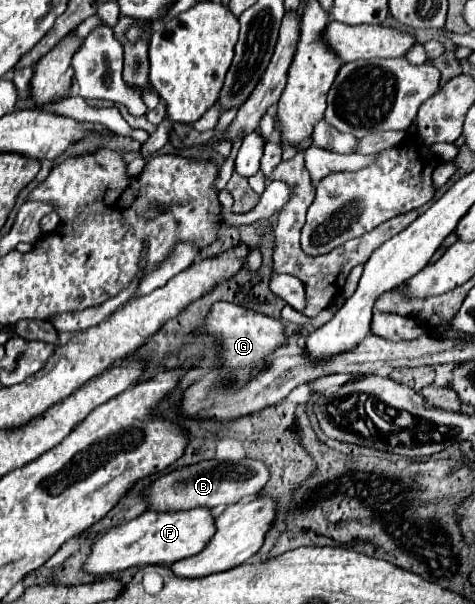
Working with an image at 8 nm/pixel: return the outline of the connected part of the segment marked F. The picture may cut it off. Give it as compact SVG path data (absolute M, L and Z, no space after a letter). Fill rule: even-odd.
M195 507L177 513L159 513L149 509L135 519L109 529L101 539L97 539L83 569L93 575L107 575L135 565L173 565L179 559L203 551L205 543L209 543L209 539L213 537L213 531L215 519L207 507Z

